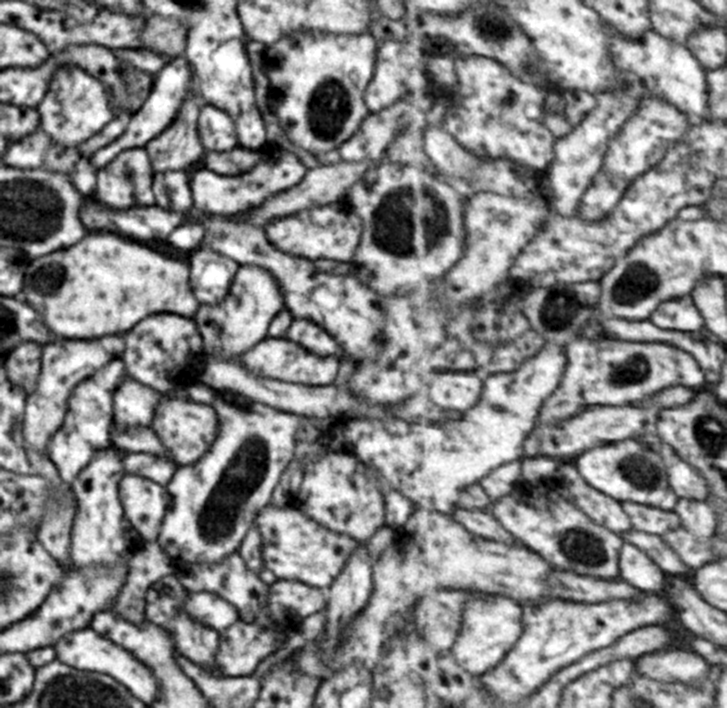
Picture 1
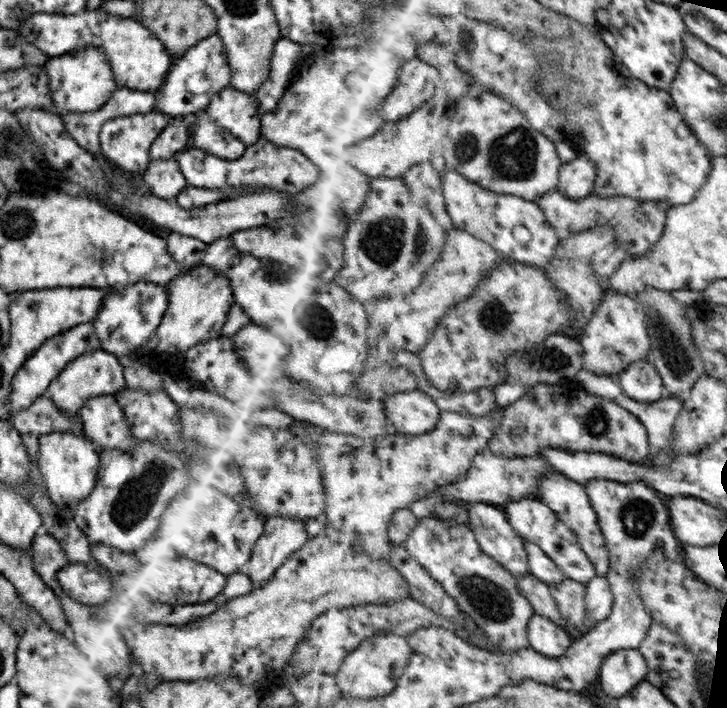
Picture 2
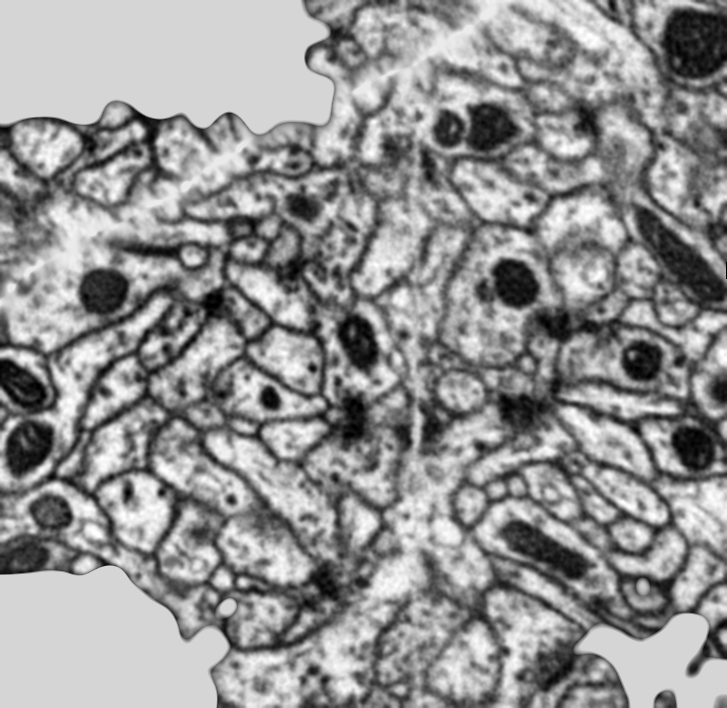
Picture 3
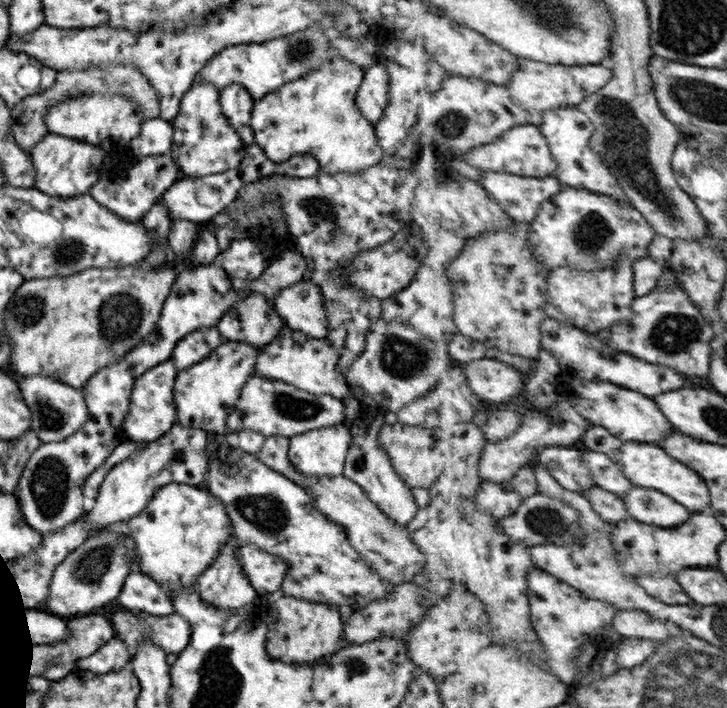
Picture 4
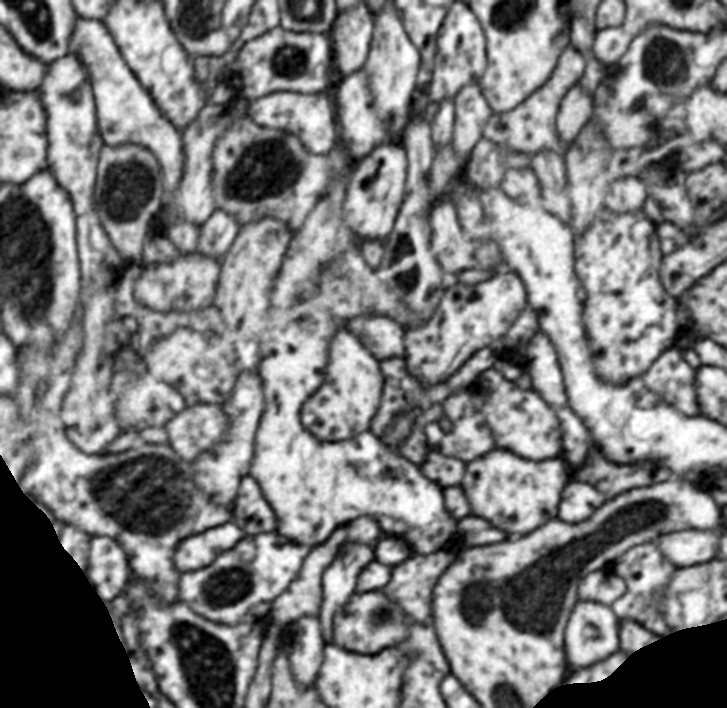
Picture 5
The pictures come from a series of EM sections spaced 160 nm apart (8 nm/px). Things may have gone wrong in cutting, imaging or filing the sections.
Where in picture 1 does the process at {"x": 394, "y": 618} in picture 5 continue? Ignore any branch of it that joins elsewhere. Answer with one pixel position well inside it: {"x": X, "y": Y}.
{"x": 125, "y": 183}

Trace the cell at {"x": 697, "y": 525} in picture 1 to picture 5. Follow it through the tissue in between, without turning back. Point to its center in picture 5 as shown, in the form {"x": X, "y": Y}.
{"x": 519, "y": 12}

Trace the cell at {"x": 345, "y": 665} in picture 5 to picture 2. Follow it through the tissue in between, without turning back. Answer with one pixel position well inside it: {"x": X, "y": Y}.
{"x": 82, "y": 80}

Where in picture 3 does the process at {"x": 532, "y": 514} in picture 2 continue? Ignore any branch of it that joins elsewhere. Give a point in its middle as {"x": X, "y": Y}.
{"x": 636, "y": 498}

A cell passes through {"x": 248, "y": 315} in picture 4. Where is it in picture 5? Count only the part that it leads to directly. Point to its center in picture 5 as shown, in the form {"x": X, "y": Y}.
{"x": 445, "y": 472}

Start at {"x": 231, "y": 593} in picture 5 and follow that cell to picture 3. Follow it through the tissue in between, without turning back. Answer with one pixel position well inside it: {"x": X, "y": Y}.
{"x": 178, "y": 148}

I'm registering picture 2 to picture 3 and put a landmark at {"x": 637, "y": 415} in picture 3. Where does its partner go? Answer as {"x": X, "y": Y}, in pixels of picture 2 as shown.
{"x": 586, "y": 473}

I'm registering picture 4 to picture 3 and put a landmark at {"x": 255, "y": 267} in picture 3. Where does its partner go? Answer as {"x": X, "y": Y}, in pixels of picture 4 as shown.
{"x": 274, "y": 271}

